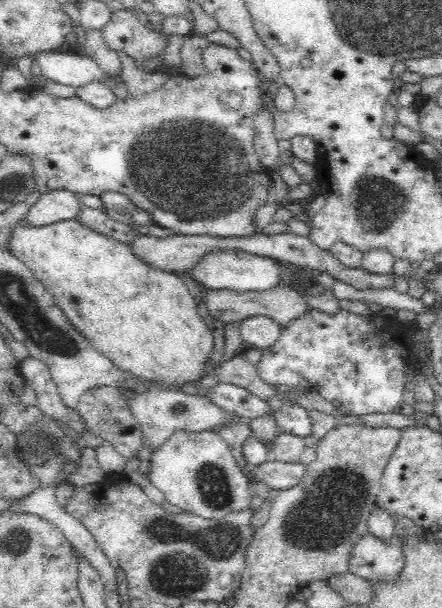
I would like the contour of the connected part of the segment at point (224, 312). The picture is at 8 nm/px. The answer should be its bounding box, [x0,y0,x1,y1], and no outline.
[202,262,309,327]

